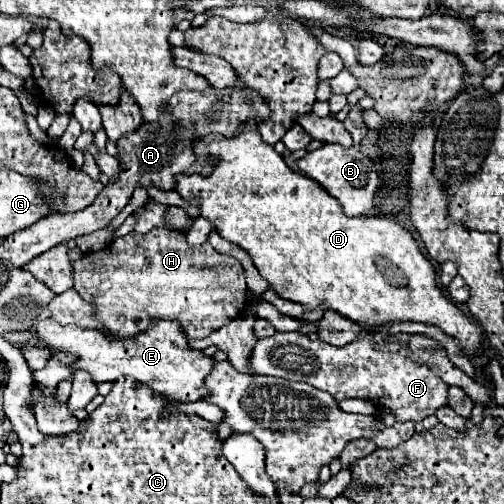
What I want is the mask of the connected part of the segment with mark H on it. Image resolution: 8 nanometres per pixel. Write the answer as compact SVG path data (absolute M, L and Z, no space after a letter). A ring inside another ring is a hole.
M152 229L146 235L128 233L126 237L112 241L108 247L74 261L74 289L96 307L98 321L102 321L110 333L120 337L142 333L148 329L150 321L172 319L182 325L190 339L202 339L226 325L226 321L238 317L238 313L244 313L248 303L244 269L234 257L220 255L210 243L190 247L182 233L168 229Z

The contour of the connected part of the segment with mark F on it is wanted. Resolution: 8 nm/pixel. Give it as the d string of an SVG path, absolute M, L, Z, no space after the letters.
M296 331L294 333L276 333L272 337L258 341L258 345L254 347L252 357L250 357L250 367L258 375L274 375L274 377L282 377L288 381L304 381L316 389L330 391L330 395L336 401L356 397L356 399L364 399L364 401L374 403L374 407L386 405L392 409L392 415L396 417L396 421L402 421L402 423L406 423L406 421L418 423L424 417L434 415L438 407L446 405L448 385L432 369L408 359L406 351L396 351L396 353L380 351L374 345L376 345L376 341L372 335L364 335L358 341L352 341L350 345L344 345L344 347L334 347L334 345L328 345L324 341L318 341L318 339L312 341L306 335L296 333Z

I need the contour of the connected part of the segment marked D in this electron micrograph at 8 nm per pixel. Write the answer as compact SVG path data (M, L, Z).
M254 123L246 125L246 129L244 129L238 137L234 137L234 139L226 139L226 137L222 137L222 135L208 135L208 137L202 137L202 139L194 145L194 151L196 151L198 155L216 155L216 157L220 157L220 161L216 163L214 173L212 173L210 177L178 175L178 187L176 187L178 195L180 195L184 201L188 201L188 203L198 205L198 207L200 207L200 215L206 217L208 221L212 221L214 227L216 227L216 231L218 231L226 241L236 243L236 245L242 247L242 249L252 257L252 261L254 261L256 269L260 271L260 275L270 283L270 289L274 289L280 297L284 297L284 299L288 299L288 301L294 301L294 303L300 303L300 305L306 305L310 311L320 309L320 307L332 309L332 311L340 313L342 317L346 317L346 319L350 319L350 321L356 321L356 323L360 323L360 325L370 325L370 327L384 327L384 325L392 325L392 323L398 323L398 321L418 321L418 323L436 325L436 327L440 327L446 335L450 335L450 337L454 337L454 339L460 341L460 355L464 355L464 357L474 357L474 355L482 349L482 329L480 329L480 325L478 325L472 317L464 315L448 297L444 297L442 289L440 289L438 283L436 283L436 271L434 271L432 263L420 253L420 247L418 247L416 239L414 239L404 227L400 227L396 221L392 221L392 219L388 219L388 217L354 217L354 219L346 217L344 211L342 211L342 207L340 207L340 203L338 203L332 195L328 195L314 179L310 179L310 177L306 177L306 175L300 175L300 173L294 173L292 169L286 167L282 155L278 155L278 153L274 151L274 147L266 145L266 143L260 139L258 129L256 129Z

